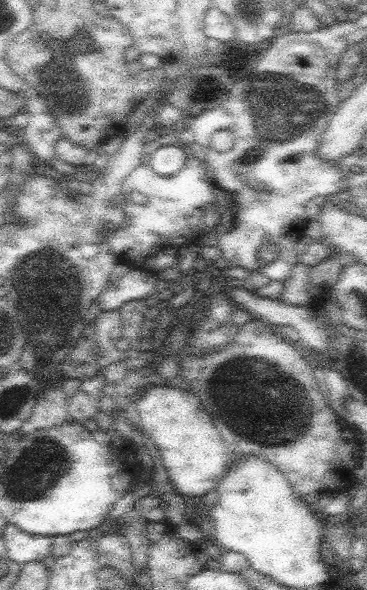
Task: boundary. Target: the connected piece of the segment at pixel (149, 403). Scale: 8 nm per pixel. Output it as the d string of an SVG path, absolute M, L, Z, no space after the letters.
M151 385L140 397L136 408L140 415L141 429L157 444L176 492L187 499L193 499L216 489L225 477L225 471L228 471L229 455L217 426L193 390Z

